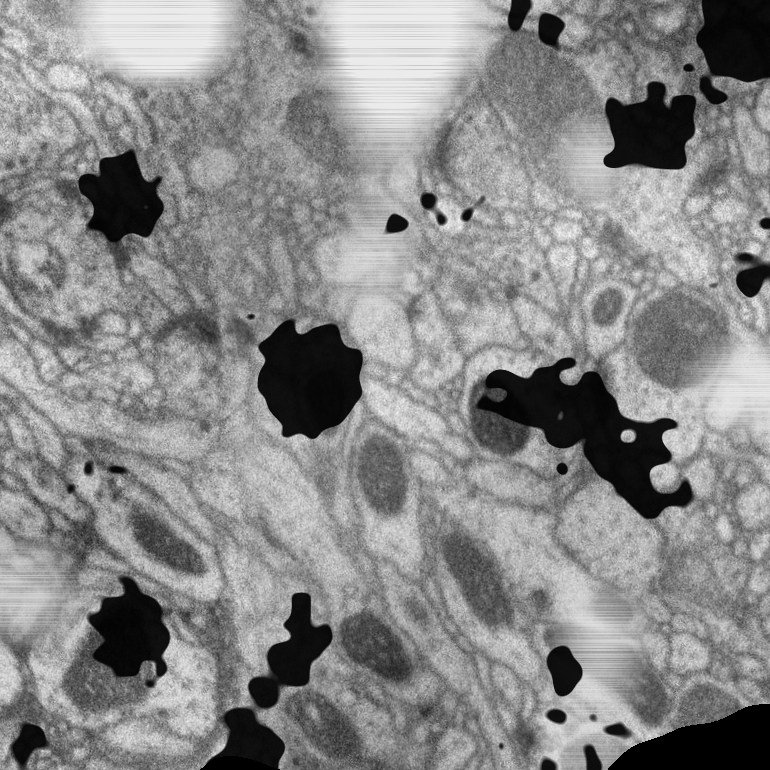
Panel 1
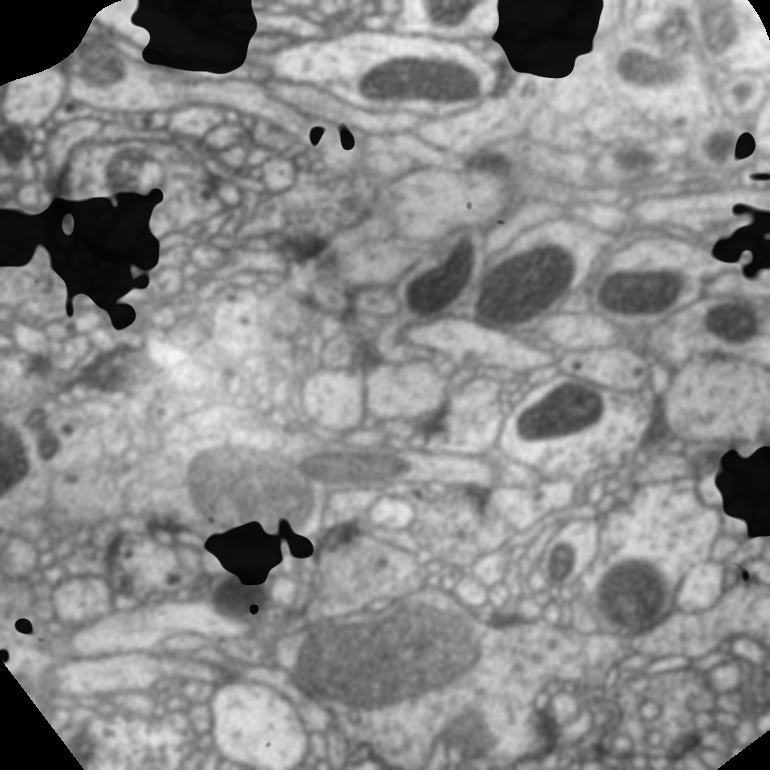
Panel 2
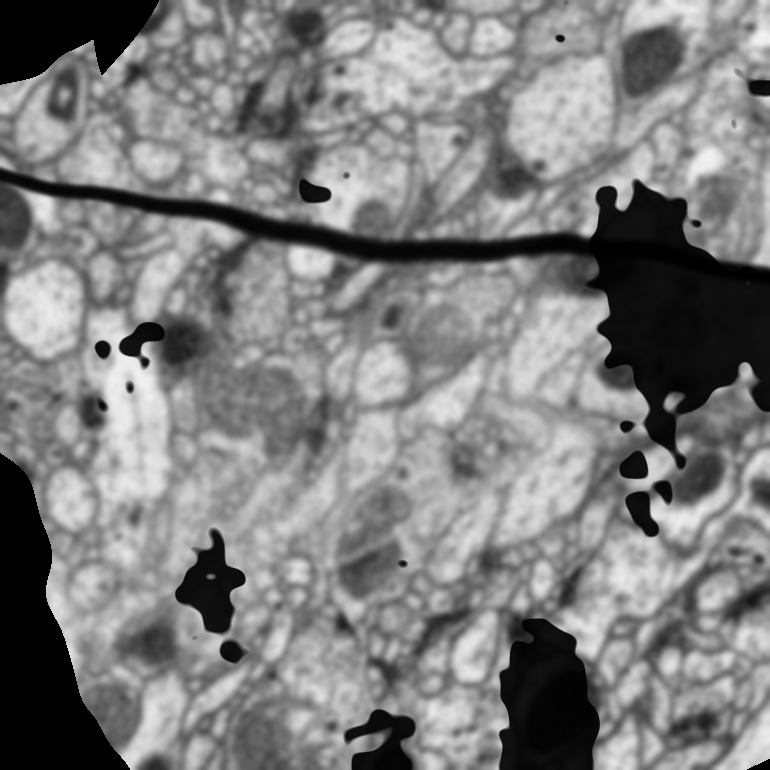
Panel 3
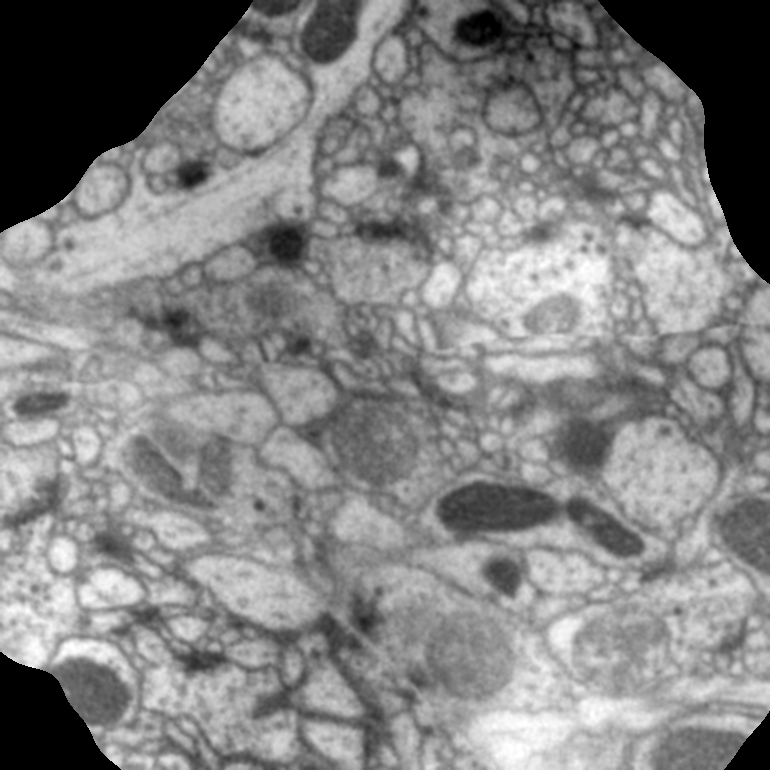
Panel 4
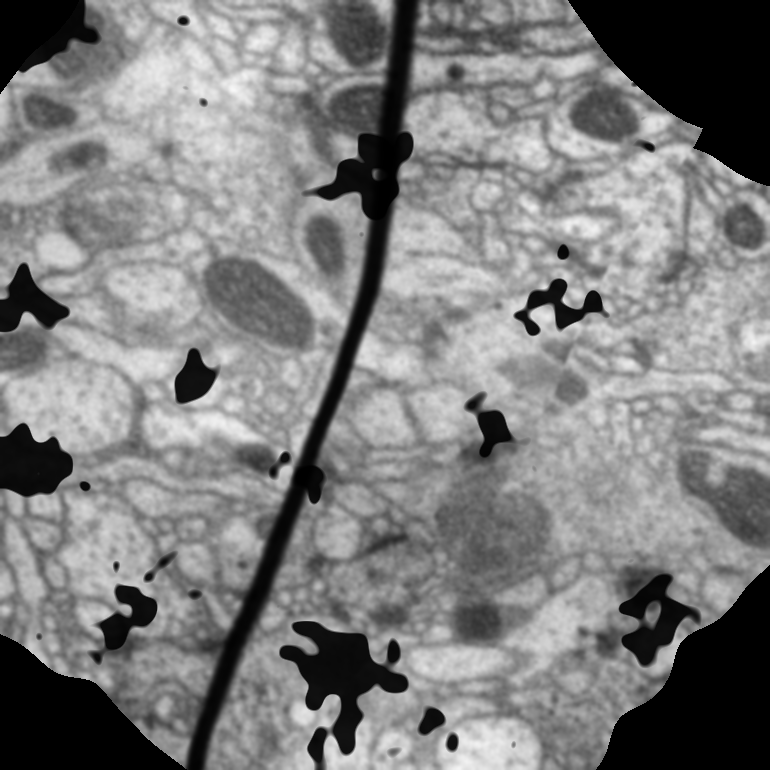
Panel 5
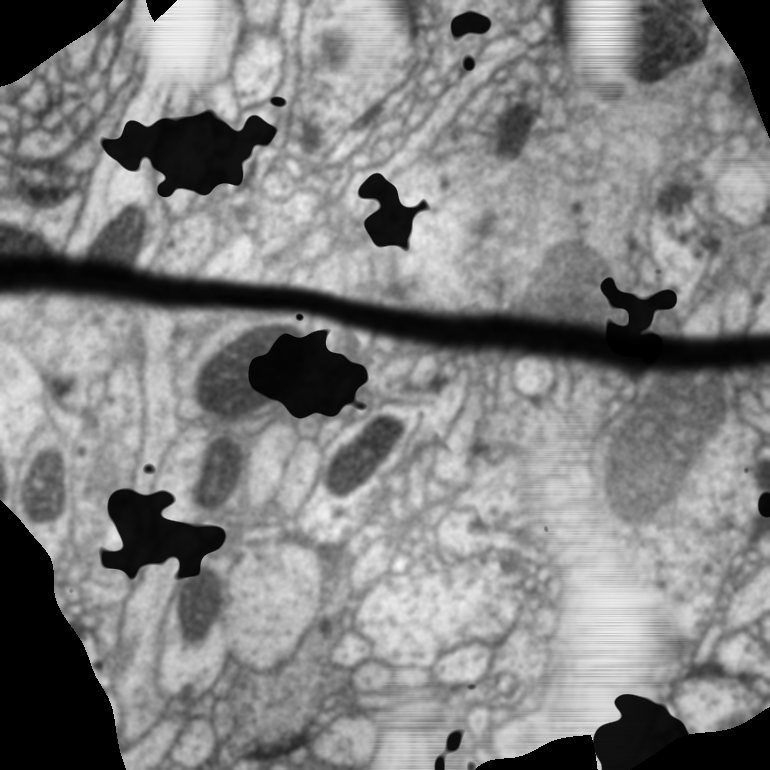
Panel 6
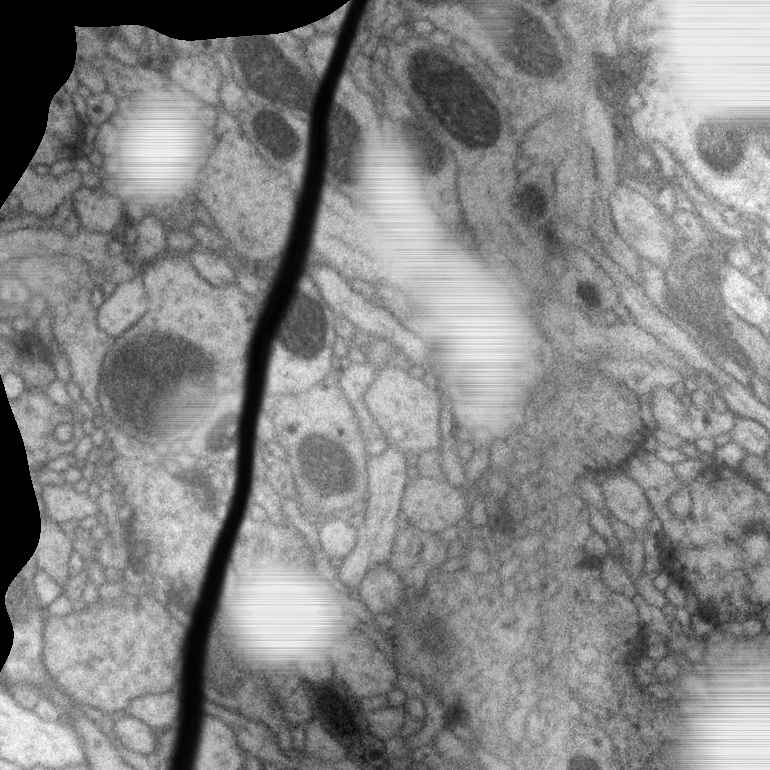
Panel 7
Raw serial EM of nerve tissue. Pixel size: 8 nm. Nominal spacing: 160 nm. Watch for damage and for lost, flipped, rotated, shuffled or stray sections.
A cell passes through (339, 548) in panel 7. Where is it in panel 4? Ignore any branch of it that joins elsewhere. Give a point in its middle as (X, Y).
(439, 290)

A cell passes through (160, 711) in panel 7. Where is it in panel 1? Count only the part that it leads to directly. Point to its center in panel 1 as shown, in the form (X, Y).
(670, 20)

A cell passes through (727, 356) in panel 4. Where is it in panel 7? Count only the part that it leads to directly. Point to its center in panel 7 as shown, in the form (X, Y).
(211, 267)

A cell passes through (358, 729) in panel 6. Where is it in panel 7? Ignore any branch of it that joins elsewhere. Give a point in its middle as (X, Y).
(98, 212)

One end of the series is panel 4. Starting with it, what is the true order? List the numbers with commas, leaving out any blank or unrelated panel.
4, 3, 5, 6, 2, 1, 7

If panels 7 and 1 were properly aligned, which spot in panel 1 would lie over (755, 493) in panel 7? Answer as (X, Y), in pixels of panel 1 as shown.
(41, 316)

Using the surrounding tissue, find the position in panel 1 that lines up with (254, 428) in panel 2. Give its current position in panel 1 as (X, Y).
(302, 179)

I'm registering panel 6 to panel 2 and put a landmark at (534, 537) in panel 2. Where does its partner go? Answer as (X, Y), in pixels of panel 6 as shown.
(494, 521)

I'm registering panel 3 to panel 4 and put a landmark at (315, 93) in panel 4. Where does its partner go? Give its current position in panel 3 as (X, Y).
(60, 265)

